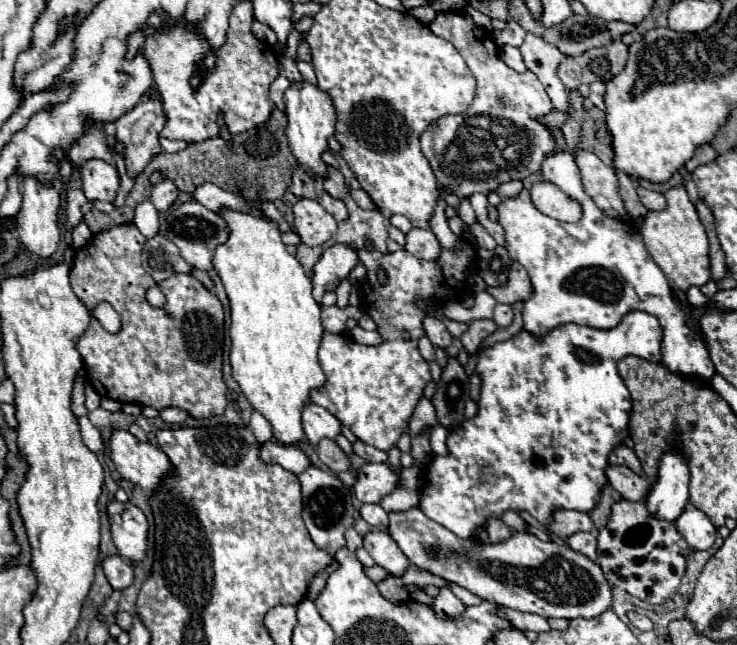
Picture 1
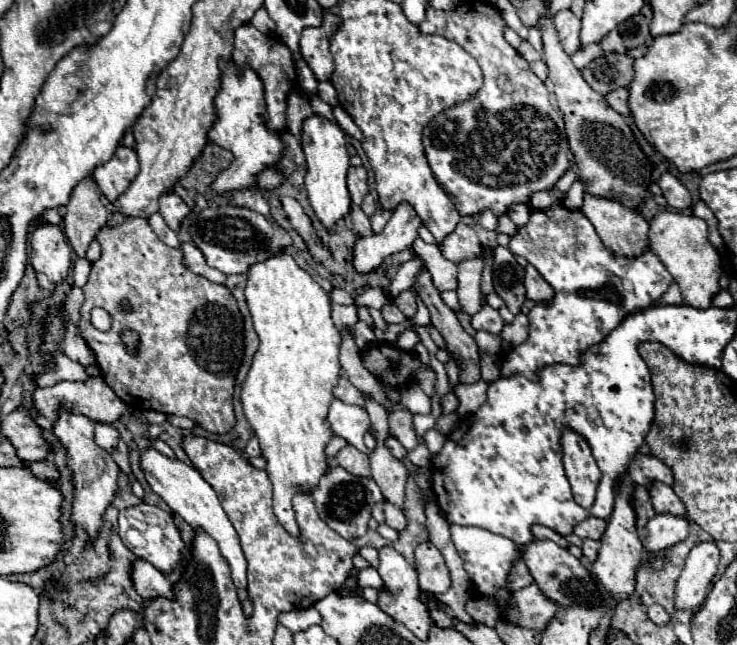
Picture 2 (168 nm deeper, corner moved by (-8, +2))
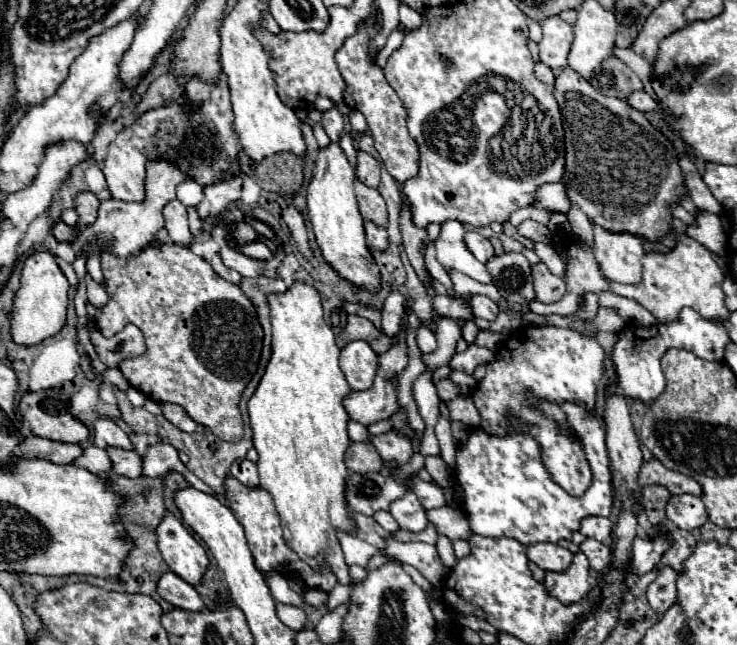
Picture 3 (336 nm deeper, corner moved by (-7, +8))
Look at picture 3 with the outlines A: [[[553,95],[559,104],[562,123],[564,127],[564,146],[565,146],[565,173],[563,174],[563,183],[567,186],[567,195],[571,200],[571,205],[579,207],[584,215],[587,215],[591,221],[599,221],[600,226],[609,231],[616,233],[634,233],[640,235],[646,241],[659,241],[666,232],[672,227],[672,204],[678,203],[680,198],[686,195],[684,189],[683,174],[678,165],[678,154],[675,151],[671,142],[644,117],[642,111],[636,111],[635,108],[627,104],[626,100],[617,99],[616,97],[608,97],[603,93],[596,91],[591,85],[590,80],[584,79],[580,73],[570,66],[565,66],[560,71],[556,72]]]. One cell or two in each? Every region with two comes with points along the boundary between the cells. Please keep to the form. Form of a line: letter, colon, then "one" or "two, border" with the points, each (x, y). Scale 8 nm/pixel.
A: one

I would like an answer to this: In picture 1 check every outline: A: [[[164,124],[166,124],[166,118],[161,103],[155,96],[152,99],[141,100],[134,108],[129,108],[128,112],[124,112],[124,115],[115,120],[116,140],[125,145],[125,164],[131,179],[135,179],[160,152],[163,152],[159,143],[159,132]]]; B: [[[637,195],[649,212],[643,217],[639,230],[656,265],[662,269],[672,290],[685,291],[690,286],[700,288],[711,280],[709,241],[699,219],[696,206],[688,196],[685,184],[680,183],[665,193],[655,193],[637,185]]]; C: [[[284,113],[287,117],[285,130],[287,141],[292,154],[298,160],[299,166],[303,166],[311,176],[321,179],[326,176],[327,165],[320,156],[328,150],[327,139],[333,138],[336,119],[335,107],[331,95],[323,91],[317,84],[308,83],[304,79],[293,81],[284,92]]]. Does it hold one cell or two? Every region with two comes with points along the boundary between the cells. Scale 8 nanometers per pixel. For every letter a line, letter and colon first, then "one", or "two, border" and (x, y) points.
A: one
B: two, border (663, 193), (666, 203), (665, 207), (661, 210), (651, 210), (649, 212)
C: one

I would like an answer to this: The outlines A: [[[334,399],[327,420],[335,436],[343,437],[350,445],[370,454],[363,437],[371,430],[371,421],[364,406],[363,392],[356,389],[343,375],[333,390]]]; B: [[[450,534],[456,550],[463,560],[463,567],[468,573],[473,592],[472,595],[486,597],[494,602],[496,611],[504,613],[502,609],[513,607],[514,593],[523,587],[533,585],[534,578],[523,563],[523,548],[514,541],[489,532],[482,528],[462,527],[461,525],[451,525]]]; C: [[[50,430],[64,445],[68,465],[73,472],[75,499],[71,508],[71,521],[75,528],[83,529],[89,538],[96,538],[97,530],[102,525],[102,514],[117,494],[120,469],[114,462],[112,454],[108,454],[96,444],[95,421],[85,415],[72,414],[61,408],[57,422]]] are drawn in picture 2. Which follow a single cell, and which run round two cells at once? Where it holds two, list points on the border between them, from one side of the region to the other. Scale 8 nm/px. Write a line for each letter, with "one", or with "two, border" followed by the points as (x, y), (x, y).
A: two, border (334, 398), (340, 398), (345, 402), (359, 404), (363, 407)
B: two, border (521, 560), (519, 559), (509, 570), (506, 586), (513, 593)
C: one

